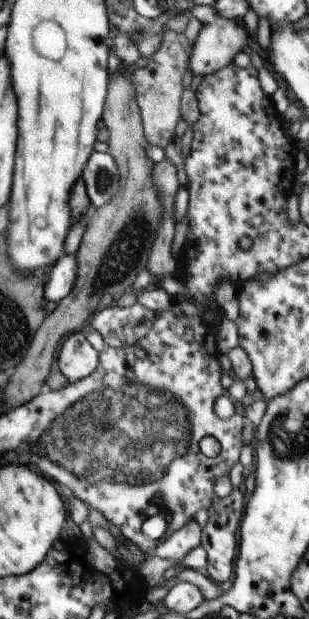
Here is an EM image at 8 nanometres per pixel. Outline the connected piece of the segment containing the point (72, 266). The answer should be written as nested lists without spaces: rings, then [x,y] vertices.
[[[63,255],[59,262],[51,266],[45,282],[43,298],[58,303],[74,288],[78,274],[78,262],[75,255]]]

